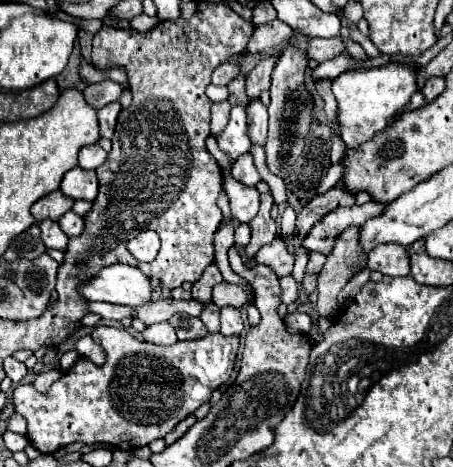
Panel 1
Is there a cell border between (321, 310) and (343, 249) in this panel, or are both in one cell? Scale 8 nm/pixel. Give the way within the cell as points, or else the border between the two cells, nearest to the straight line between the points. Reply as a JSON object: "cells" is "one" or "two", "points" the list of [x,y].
{"cells":"one","points":[[327,278]]}

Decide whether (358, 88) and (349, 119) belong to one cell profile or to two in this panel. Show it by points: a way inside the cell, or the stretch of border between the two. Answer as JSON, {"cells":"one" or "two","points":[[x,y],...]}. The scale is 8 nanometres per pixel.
{"cells":"one","points":[[353,102]]}

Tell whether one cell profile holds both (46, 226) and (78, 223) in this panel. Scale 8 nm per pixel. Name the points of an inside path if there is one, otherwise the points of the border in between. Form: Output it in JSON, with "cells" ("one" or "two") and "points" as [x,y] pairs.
{"cells":"two","points":[[58,221],[58,224],[60,224],[60,228],[62,228],[64,234],[66,234],[66,236],[69,236],[69,238]]}

